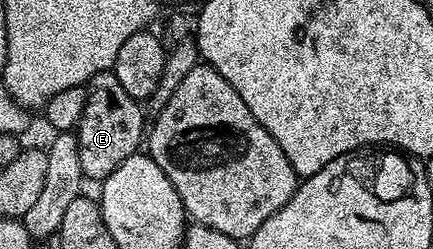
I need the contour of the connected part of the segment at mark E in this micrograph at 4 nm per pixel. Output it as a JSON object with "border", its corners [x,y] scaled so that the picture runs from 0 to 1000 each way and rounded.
{"border":[[[261,285],[215,305],[203,357],[201,418],[176,510],[180,614],[192,711],[208,719],[210,707],[219,731],[233,731],[249,699],[259,699],[259,683],[268,683],[268,667],[277,667],[277,651],[286,651],[286,635],[312,622],[326,598],[319,594],[326,578],[330,590],[330,422],[286,361]]]}

